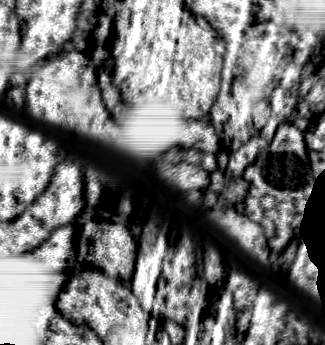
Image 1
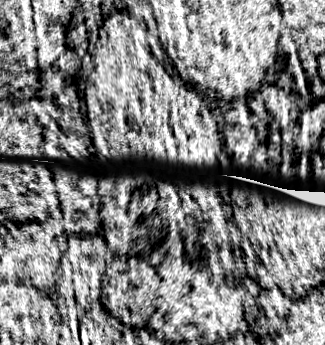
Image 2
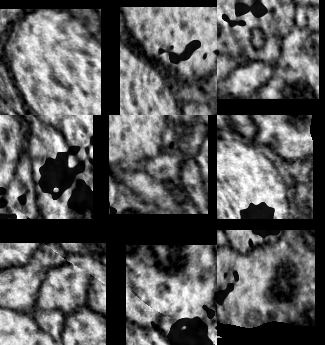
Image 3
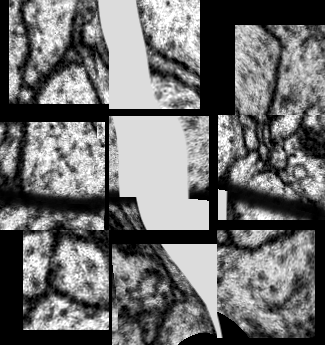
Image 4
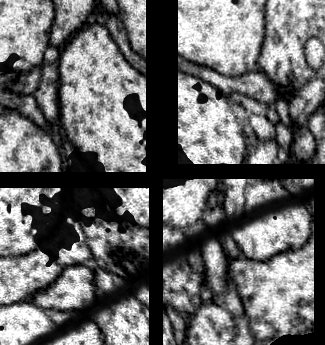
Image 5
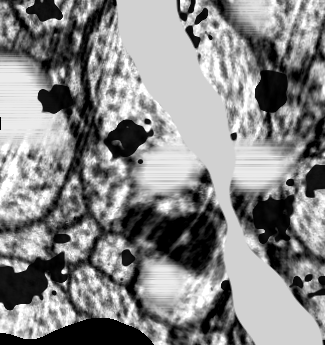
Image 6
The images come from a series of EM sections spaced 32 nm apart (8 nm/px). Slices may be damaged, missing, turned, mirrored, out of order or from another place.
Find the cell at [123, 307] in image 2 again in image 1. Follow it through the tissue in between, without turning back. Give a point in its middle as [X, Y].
[110, 248]

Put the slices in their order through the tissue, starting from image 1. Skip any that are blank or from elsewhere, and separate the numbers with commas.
1, 5, 4, 2, 3, 6

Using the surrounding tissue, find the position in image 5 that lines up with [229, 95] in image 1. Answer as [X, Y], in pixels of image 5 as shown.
[274, 41]

